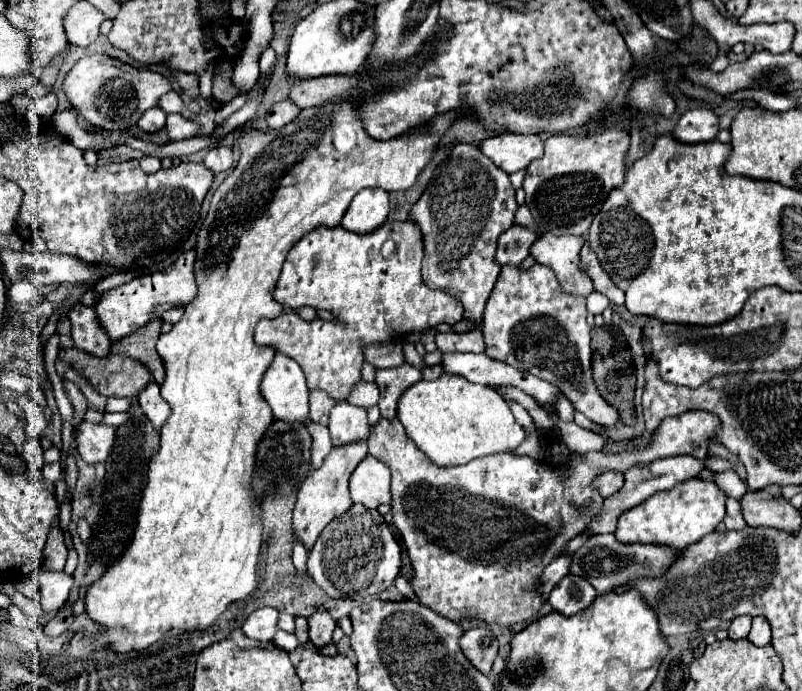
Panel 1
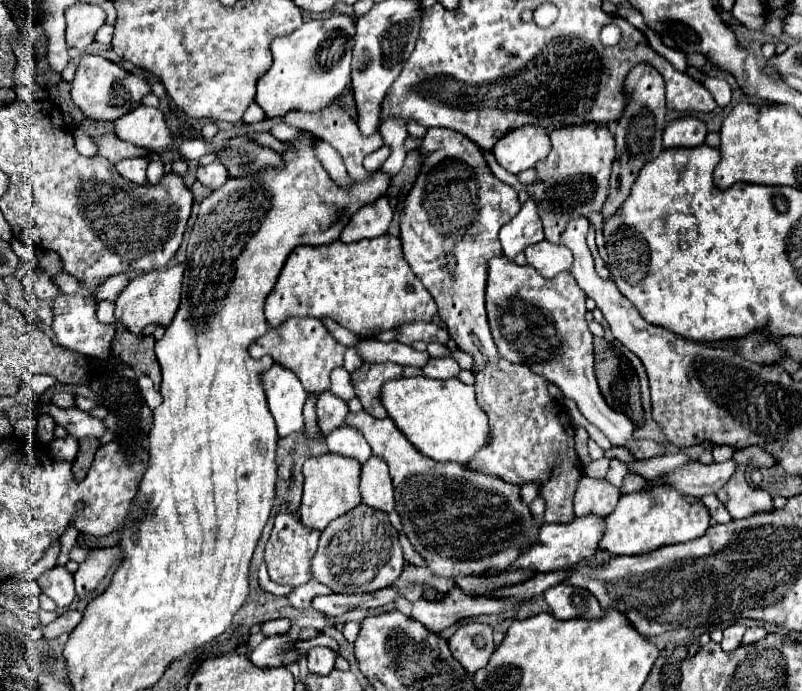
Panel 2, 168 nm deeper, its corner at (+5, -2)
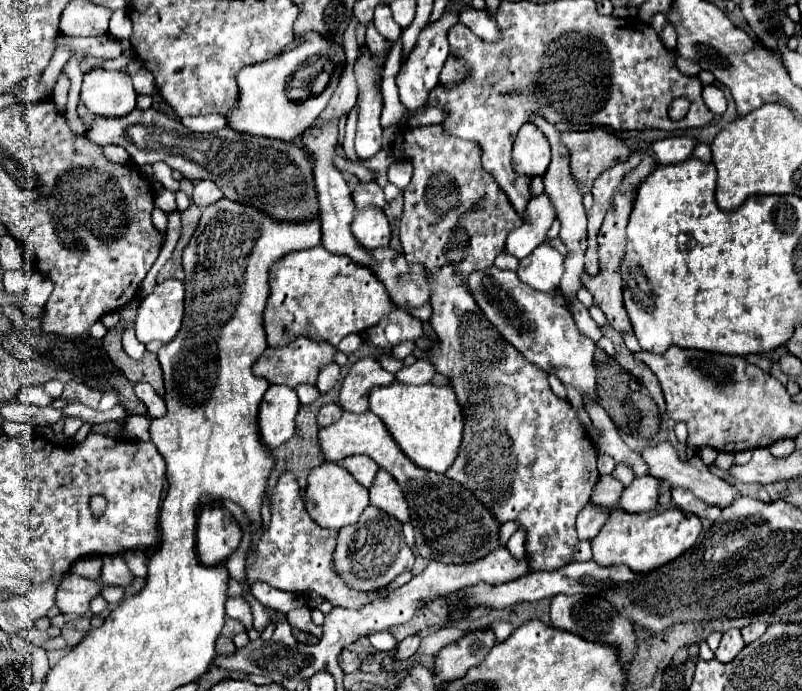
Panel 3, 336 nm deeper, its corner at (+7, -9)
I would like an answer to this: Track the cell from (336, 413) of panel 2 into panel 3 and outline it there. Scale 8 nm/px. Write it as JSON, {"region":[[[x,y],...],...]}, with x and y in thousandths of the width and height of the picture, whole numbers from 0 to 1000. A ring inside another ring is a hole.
{"region":[[[406,585],[406,588],[401,588],[401,593],[397,596],[397,616],[404,619],[404,616],[416,614],[419,608],[424,608],[426,596],[429,593],[421,585]]]}

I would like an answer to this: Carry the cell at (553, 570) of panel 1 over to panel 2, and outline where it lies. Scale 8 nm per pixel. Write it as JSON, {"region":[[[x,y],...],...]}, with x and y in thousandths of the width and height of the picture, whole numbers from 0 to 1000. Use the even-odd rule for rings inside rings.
{"region":[[[566,849],[559,855],[559,861],[551,870],[531,870],[531,867],[519,870],[511,893],[516,899],[526,902],[534,913],[549,916],[571,899],[589,896],[596,890],[626,887],[626,884],[631,884],[631,878],[638,878],[643,873],[653,873],[653,870],[586,864],[574,849]]]}

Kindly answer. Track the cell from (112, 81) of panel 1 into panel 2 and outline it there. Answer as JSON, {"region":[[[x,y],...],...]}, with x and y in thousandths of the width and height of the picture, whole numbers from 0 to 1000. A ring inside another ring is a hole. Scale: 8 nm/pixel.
{"region":[[[107,80],[97,94],[87,135],[90,135],[90,146],[107,164],[107,169],[117,175],[145,175],[152,166],[167,161],[167,155],[175,152],[177,140],[187,135],[187,126],[180,111],[152,100],[150,94],[130,82]]]}

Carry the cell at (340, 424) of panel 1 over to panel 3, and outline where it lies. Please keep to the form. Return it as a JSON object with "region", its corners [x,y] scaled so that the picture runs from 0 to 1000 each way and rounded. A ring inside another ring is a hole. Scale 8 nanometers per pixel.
{"region":[[[434,660],[434,663],[424,666],[424,674],[429,674],[456,706],[461,706],[464,695],[471,683],[471,671],[459,660]]]}

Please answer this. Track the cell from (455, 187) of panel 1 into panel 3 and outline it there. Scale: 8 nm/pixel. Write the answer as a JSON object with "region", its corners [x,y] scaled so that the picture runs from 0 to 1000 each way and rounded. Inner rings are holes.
{"region":[[[524,182],[501,188],[501,194],[494,197],[489,211],[494,229],[496,214],[499,223],[516,237],[516,255],[504,272],[504,307],[499,318],[501,365],[509,379],[526,382],[536,397],[536,440],[541,449],[536,469],[551,495],[539,504],[541,512],[536,524],[564,550],[564,562],[579,590],[579,637],[556,689],[589,709],[594,721],[616,741],[621,755],[643,753],[658,770],[656,799],[663,808],[661,819],[666,825],[693,825],[713,813],[713,799],[721,784],[716,755],[721,741],[736,726],[738,706],[746,698],[746,657],[741,643],[731,637],[718,593],[688,570],[683,541],[668,527],[656,524],[641,501],[628,495],[576,408],[591,391],[603,391],[616,382],[618,370],[628,365],[631,342],[651,324],[651,315],[638,304],[633,284],[623,275],[618,260],[603,249],[599,214],[591,205],[556,197],[549,182]]]}

